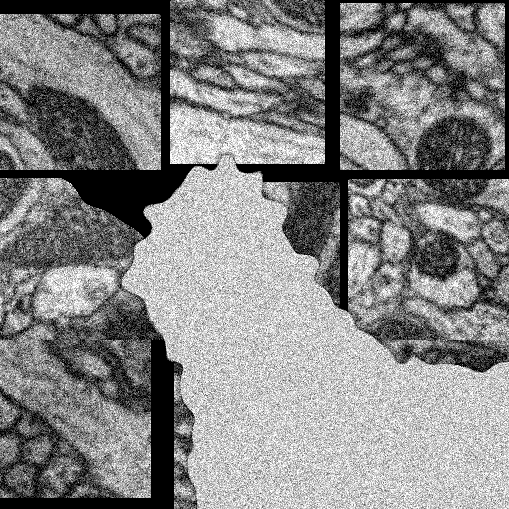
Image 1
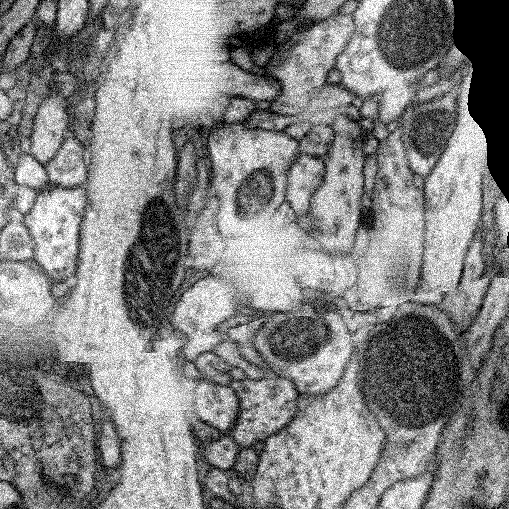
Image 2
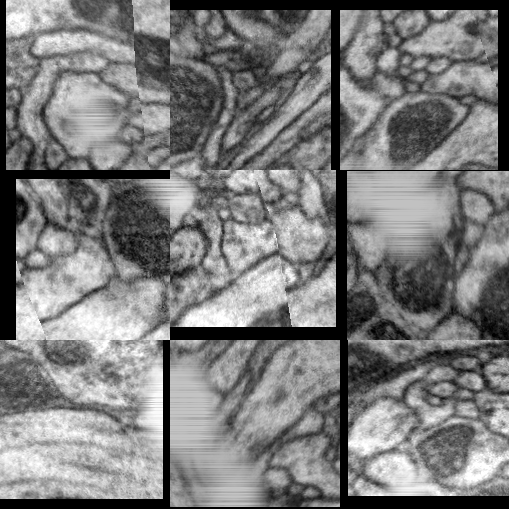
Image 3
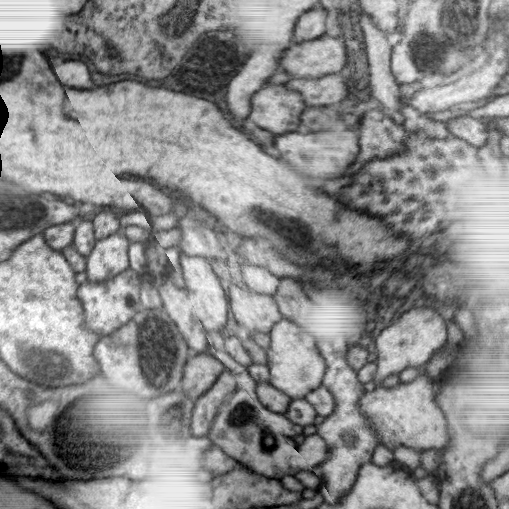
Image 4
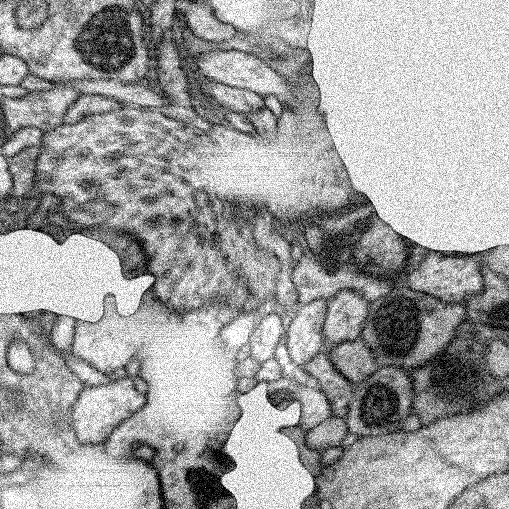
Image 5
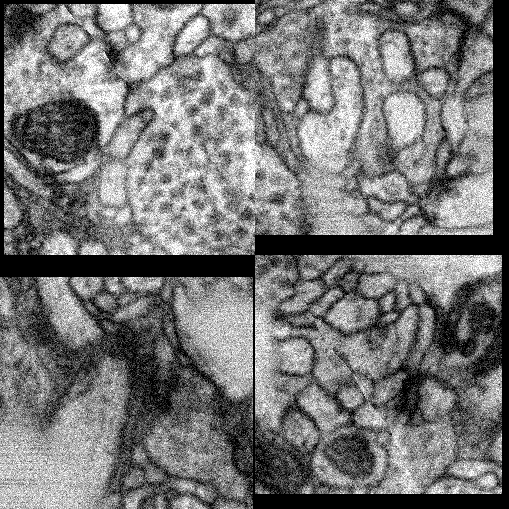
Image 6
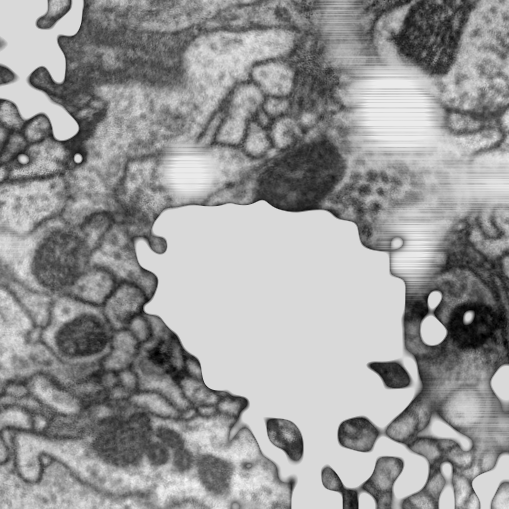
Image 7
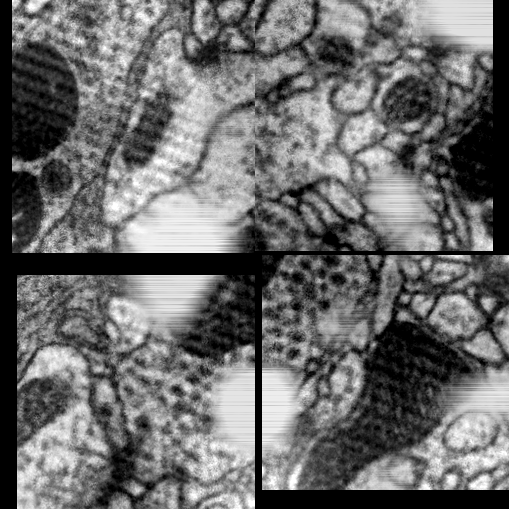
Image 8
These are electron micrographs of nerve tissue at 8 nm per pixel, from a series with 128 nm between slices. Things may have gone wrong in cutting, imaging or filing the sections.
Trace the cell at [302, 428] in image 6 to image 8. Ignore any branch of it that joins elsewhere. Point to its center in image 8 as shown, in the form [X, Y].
[354, 97]

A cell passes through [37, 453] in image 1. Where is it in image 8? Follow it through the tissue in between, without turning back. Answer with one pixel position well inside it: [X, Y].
[231, 10]

